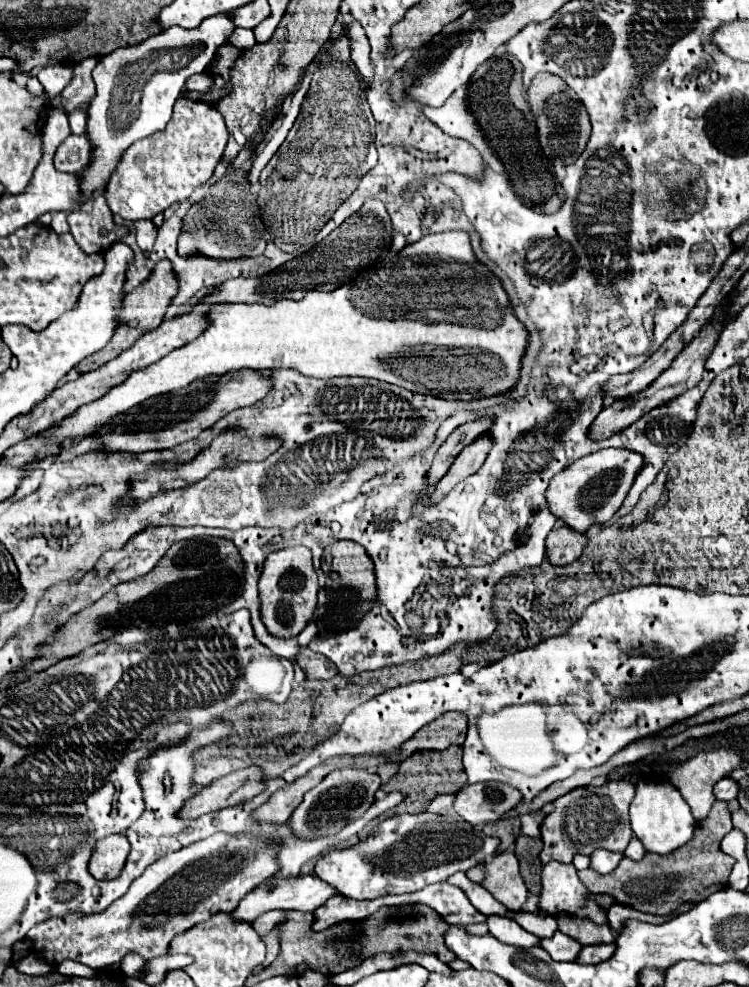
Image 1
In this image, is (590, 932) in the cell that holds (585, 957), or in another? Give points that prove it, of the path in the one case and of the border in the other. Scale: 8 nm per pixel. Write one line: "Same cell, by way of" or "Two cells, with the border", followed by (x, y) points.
Two cells, with the border (582, 946), (611, 944), (615, 942)

